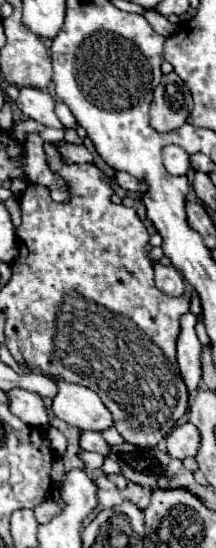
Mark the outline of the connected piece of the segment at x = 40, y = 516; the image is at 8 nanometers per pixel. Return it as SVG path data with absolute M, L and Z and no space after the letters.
M50 498L50 502L44 502L42 506L36 506L36 508L34 508L34 514L36 514L36 520L38 520L40 524L46 524L46 522L50 522L54 516L60 514L60 508L58 508L58 504Z

